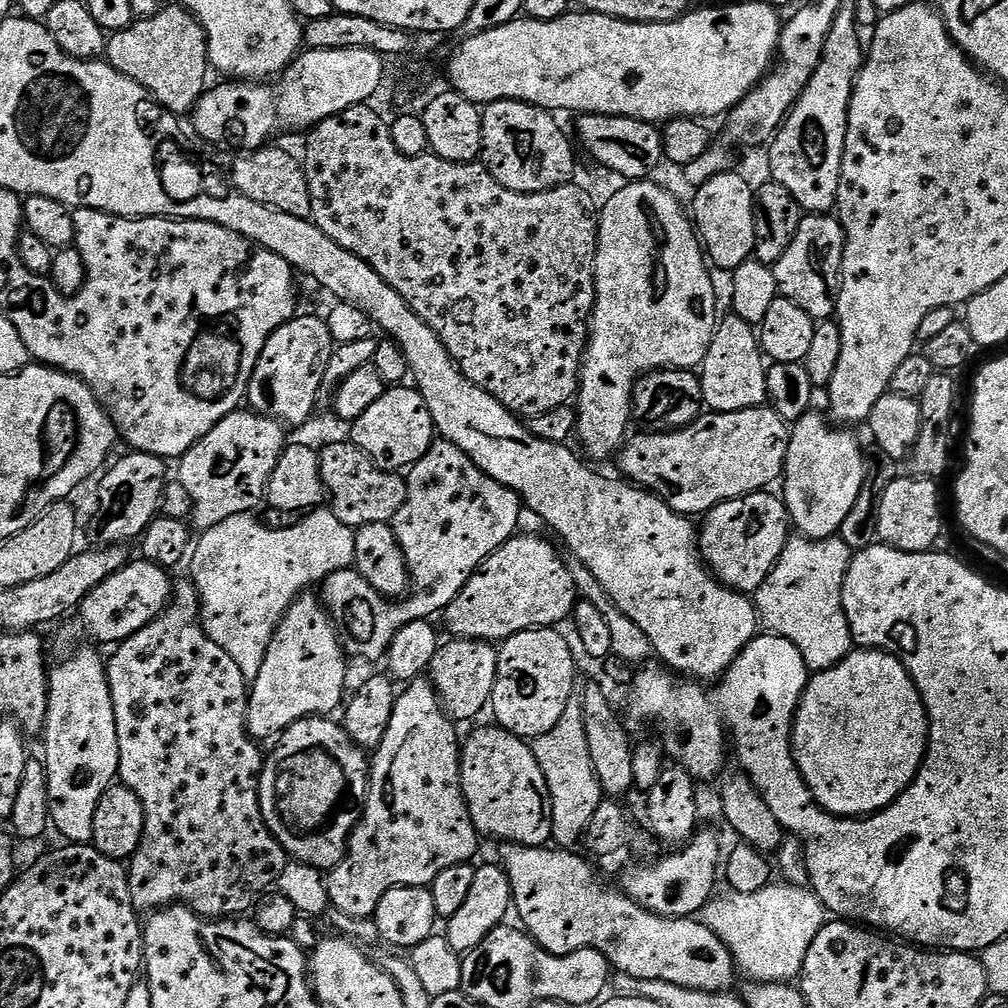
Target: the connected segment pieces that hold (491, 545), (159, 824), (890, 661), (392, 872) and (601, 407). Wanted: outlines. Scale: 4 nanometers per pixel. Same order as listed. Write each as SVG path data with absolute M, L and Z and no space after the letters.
M443 438L433 439L432 445L426 450L426 454L422 454L422 458L418 463L413 464L411 468L407 469L406 479L408 482L408 497L402 506L402 510L398 510L394 527L396 530L396 537L402 546L402 554L408 563L408 574L410 577L410 592L403 598L389 598L378 594L378 590L374 590L374 586L370 586L370 582L366 582L366 578L362 578L355 567L347 568L346 570L338 570L334 574L330 574L322 582L322 600L325 605L333 613L340 612L344 608L344 628L342 624L342 636L346 641L346 652L349 657L361 656L364 660L376 660L385 655L388 647L394 642L394 636L398 634L398 630L402 630L402 626L406 626L415 620L428 620L432 615L443 613L445 608L450 606L450 602L454 602L454 598L462 590L462 586L466 586L466 582L480 569L484 561L490 559L492 555L502 547L507 541L517 535L519 526L519 514L522 509L522 501L520 493L510 490L506 486L502 486L502 482L494 482L494 478L490 478L482 470L478 470L478 466L474 466L474 462L470 462L470 458L466 454L462 454L462 450L458 450L458 446L454 446L449 440Z
M191 579L177 583L174 588L174 599L165 608L161 616L150 622L138 634L120 641L115 645L116 652L106 660L108 669L108 685L110 698L114 702L114 718L118 726L118 750L120 751L119 783L130 791L136 792L141 800L142 810L145 812L144 832L141 835L140 845L130 857L127 865L128 881L130 882L130 898L134 906L141 913L148 914L153 910L169 907L173 904L182 904L191 908L198 916L210 920L225 918L240 918L251 913L262 897L277 883L283 870L290 863L290 857L283 846L274 838L274 834L266 826L262 818L260 805L260 772L264 768L265 753L260 753L261 745L253 740L248 732L248 694L250 681L238 670L238 665L218 642L205 634L200 626L200 595L196 592L196 585Z
M853 650L830 670L815 673L804 687L792 723L792 753L812 799L831 816L870 816L893 804L915 780L927 749L928 715L898 657L888 652Z
M431 679L413 680L405 688L408 689L405 692L403 689L396 697L390 726L386 726L386 738L382 738L370 760L368 801L364 814L348 839L348 852L343 862L326 876L331 907L356 920L375 917L378 902L382 902L390 890L431 886L442 870L469 863L476 847L482 843L460 785L462 744L459 739L456 741L457 725L445 712Z
M651 179L638 180L635 182L625 183L623 186L625 188L620 188L612 197L609 198L605 204L602 204L602 207L599 209L598 215L600 217L600 229L598 230L598 238L596 239L596 305L592 308L592 318L590 321L590 331L588 334L588 347L584 349L584 363L580 370L580 390L578 395L574 400L574 408L576 410L576 428L575 435L580 435L580 444L584 447L583 455L587 457L589 461L592 460L608 460L619 453L622 445L625 443L626 437L629 435L628 432L628 420L633 419L632 415L632 389L636 387L637 380L641 376L649 372L659 372L666 368L678 368L681 370L696 370L699 369L700 365L703 364L704 359L706 358L706 350L710 350L710 342L712 341L712 335L715 334L718 327L718 315L716 316L716 288L712 285L712 276L708 273L708 268L710 269L709 261L706 259L706 253L700 243L699 235L694 227L693 221L690 219L689 213L686 211L685 205L684 208L682 205L676 201L676 196L672 192L667 192L660 184L652 184Z

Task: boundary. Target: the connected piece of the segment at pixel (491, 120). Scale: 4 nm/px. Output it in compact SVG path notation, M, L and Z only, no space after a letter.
M499 100L487 105L482 115L482 163L488 173L499 184L515 192L545 192L556 188L559 184L573 183L576 172L576 156L572 153L572 144L566 133L560 129L560 124L553 113L535 108L533 104L518 102L517 100Z

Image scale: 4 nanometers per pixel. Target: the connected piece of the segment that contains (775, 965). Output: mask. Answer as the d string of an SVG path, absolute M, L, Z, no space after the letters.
M787 882L767 884L765 888L754 894L738 894L731 890L725 893L725 896L713 895L709 900L702 913L702 922L707 928L714 930L714 934L718 934L718 938L730 950L739 975L749 976L752 982L761 984L783 984L795 981L806 962L806 954L814 938L818 938L826 923L826 909L816 897L816 893L811 887Z

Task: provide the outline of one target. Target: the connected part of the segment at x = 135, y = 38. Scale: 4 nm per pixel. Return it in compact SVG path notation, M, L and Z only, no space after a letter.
M183 6L161 7L153 16L137 19L130 27L111 33L106 60L126 78L138 82L167 112L191 113L209 83L208 39L200 23Z

